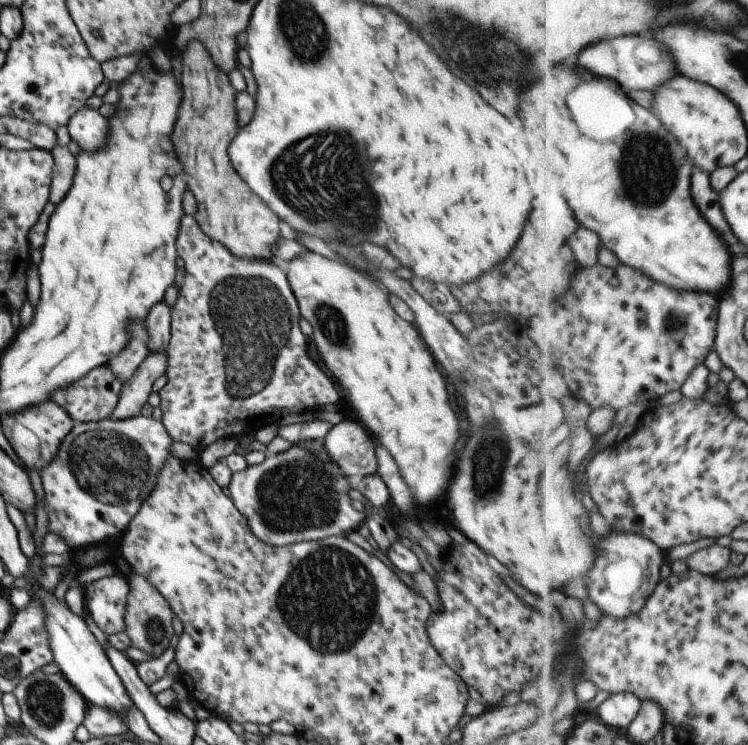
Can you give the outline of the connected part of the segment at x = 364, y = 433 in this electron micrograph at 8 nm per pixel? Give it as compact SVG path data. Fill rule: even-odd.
M341 421L330 429L322 443L331 460L340 466L344 476L351 482L356 483L366 476L377 474L378 459L374 440L368 436L368 430L361 423Z

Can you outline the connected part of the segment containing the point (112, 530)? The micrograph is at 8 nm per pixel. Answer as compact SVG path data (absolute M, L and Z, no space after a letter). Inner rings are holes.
M138 414L126 420L108 417L96 422L75 423L62 441L56 458L39 472L44 488L49 532L60 536L68 544L70 554L104 542L116 541L127 530L132 518L140 512L142 502L156 488L158 472L162 470L166 458L174 456L171 452L173 443L166 427L151 416Z

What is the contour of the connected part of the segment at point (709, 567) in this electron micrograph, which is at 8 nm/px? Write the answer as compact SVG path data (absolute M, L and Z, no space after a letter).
M719 544L700 549L685 559L692 569L712 576L716 576L724 568L728 568L731 564L730 560L732 560L731 547L724 547Z

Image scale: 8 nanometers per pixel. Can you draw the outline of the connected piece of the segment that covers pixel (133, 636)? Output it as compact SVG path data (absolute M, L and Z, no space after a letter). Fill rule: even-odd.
M133 572L127 579L128 586L130 586L130 594L128 594L126 614L124 614L125 633L132 640L134 648L138 648L138 650L142 650L148 656L156 659L162 656L170 646L175 634L172 624L175 614L170 608L170 604L166 602L166 598L146 578L142 578L142 576L138 576L138 574Z

